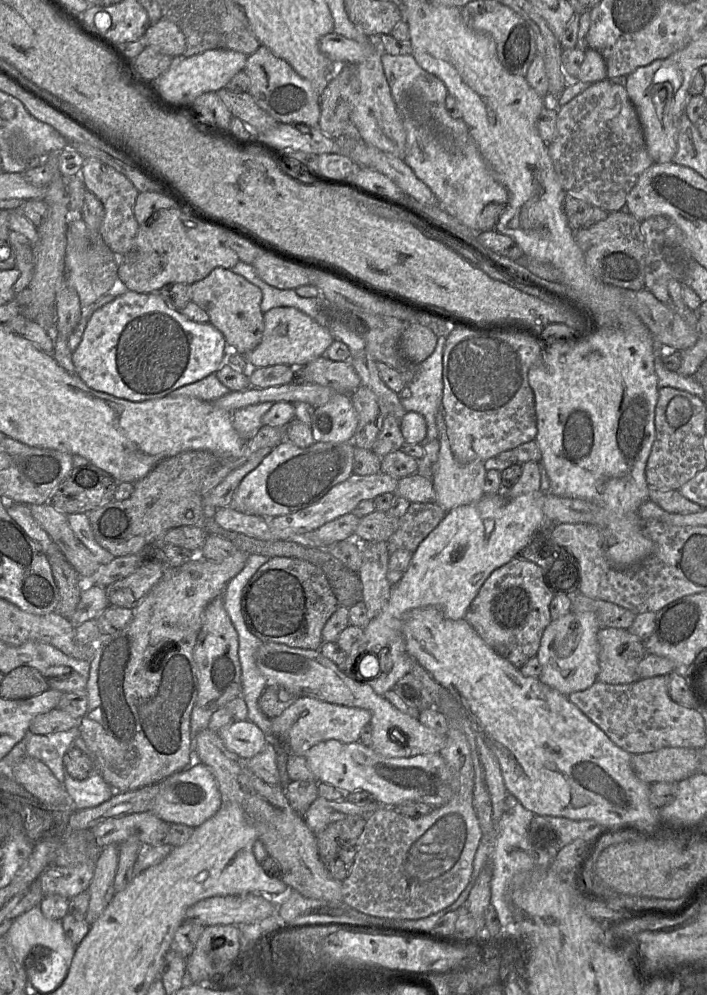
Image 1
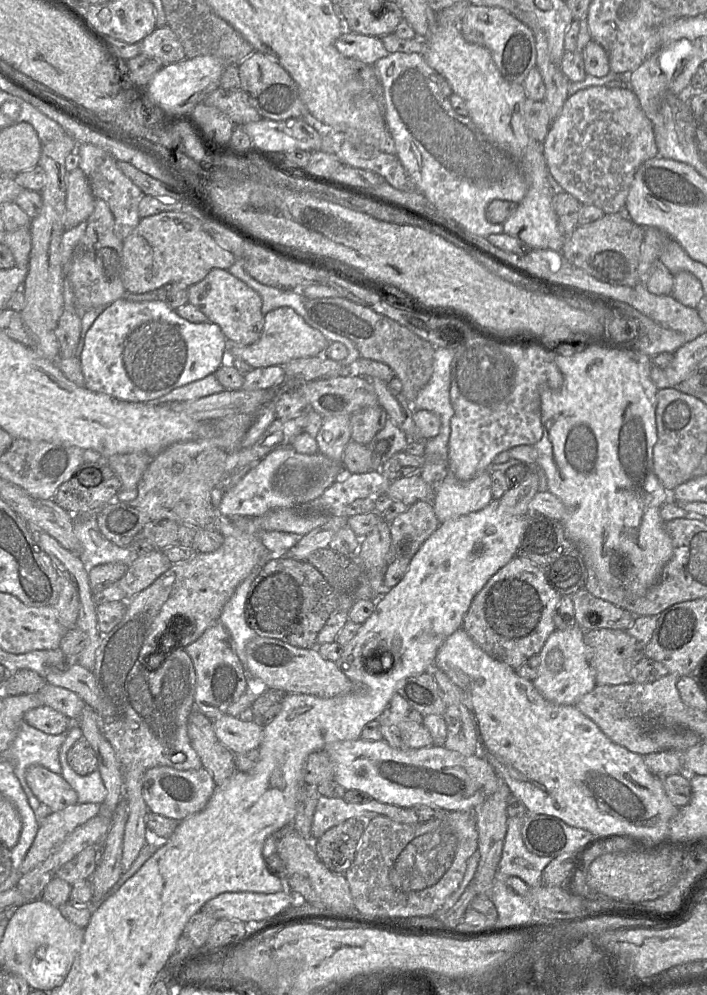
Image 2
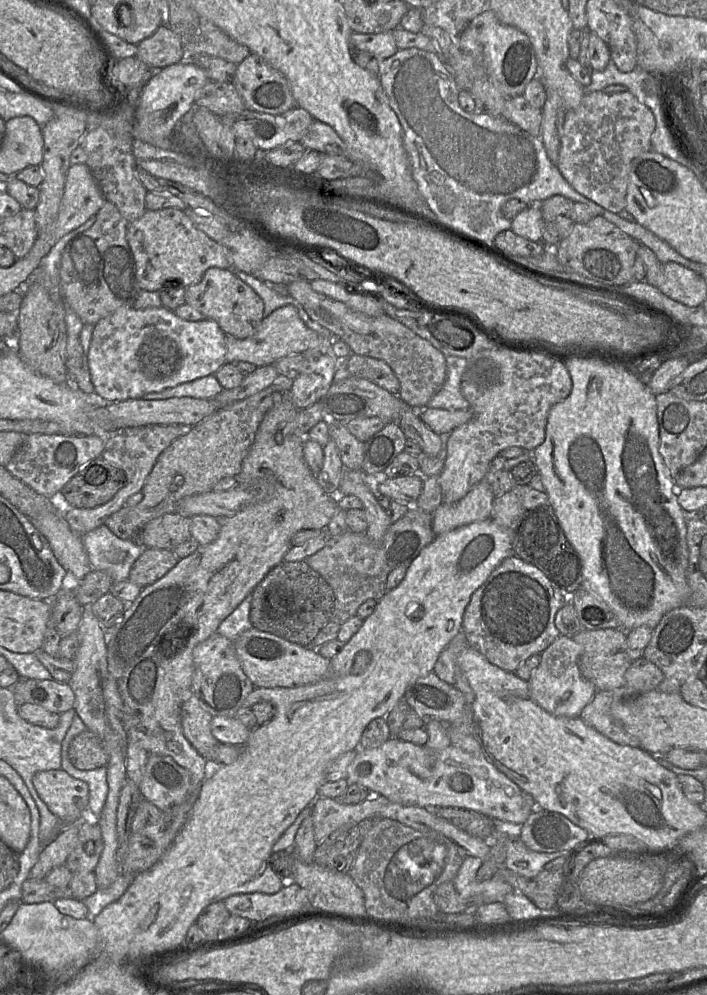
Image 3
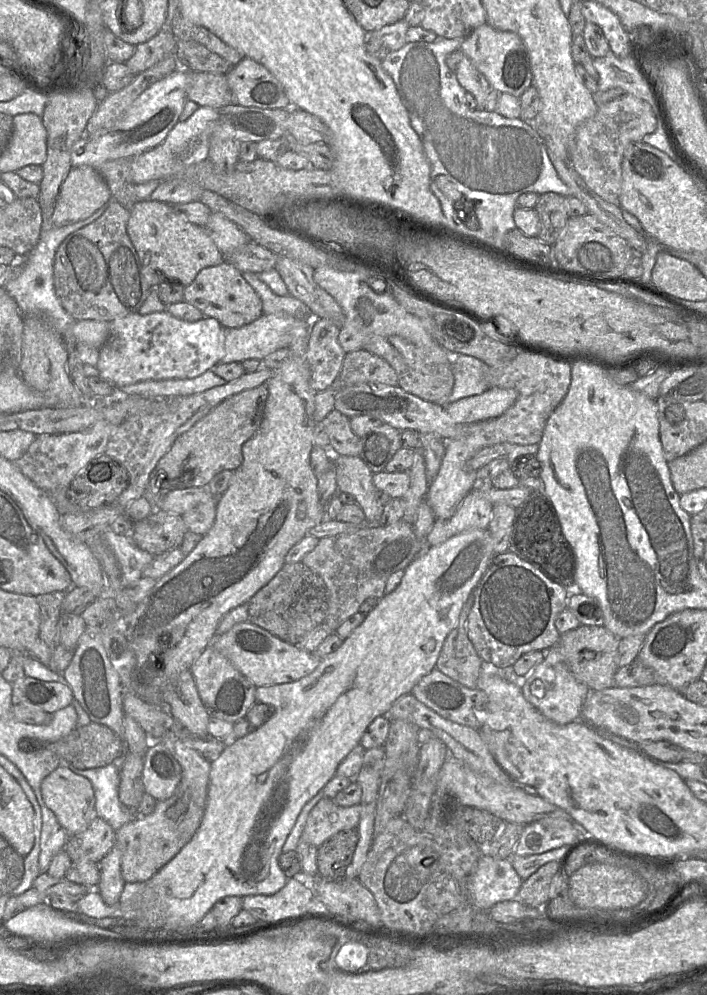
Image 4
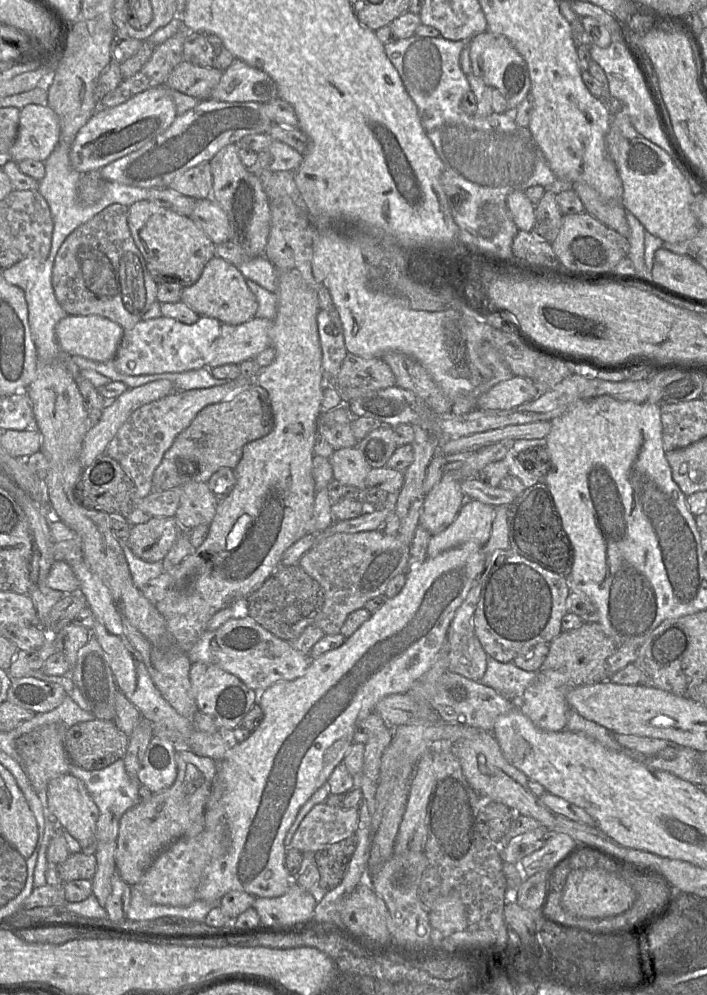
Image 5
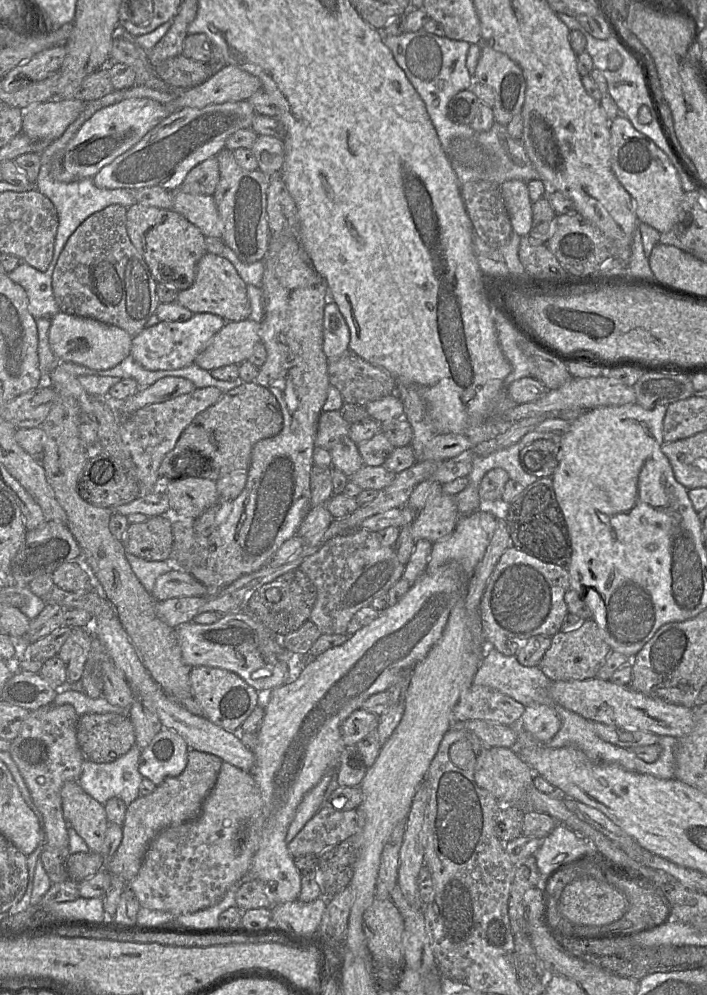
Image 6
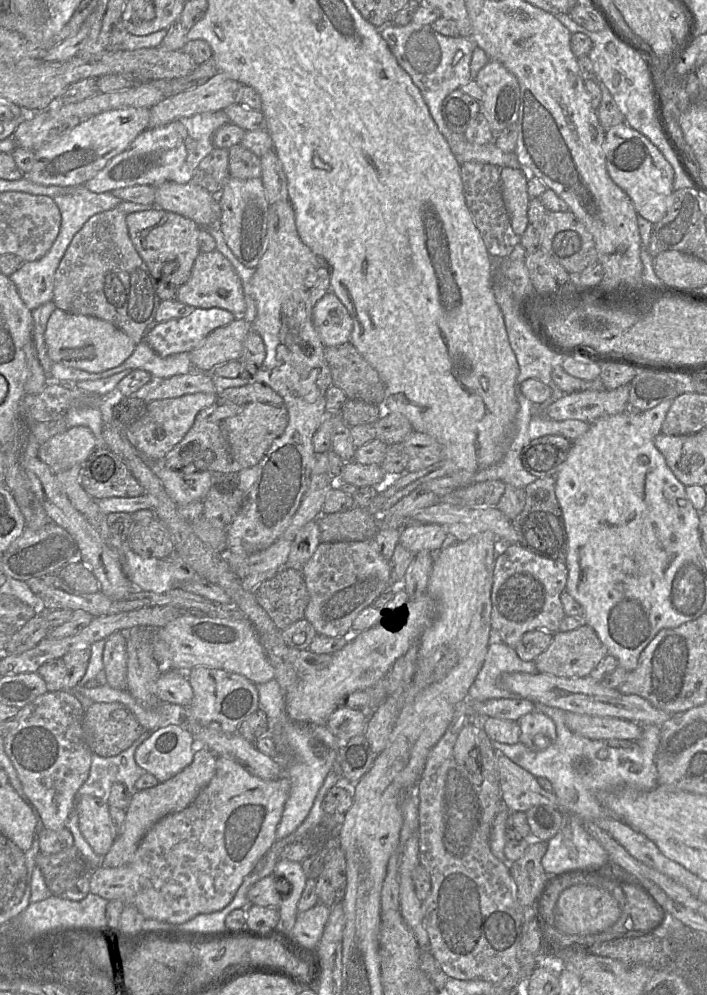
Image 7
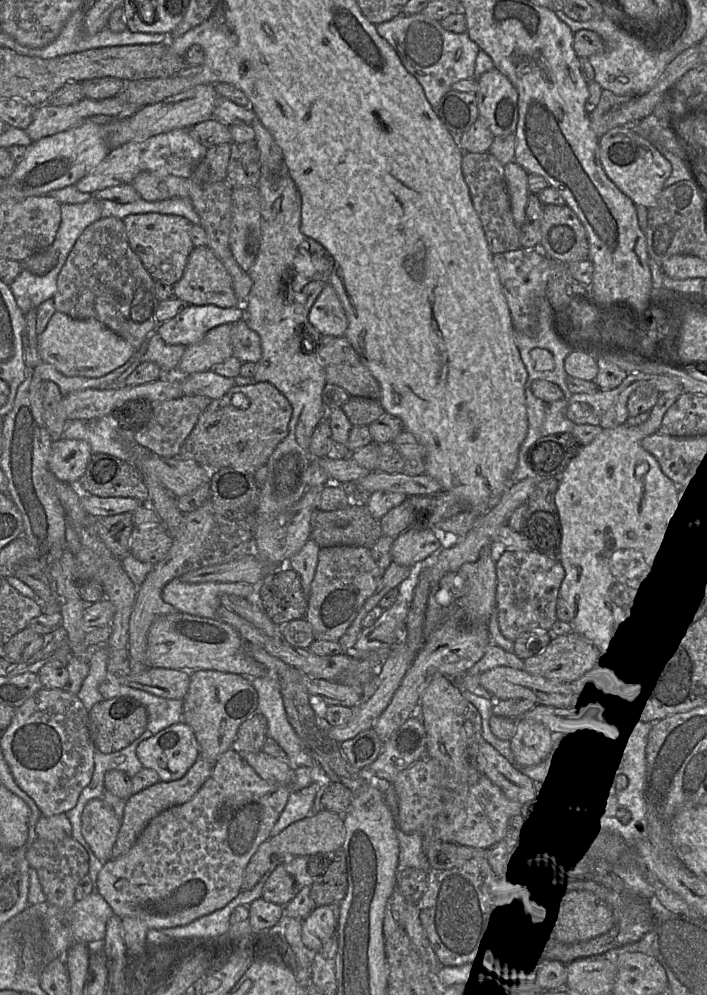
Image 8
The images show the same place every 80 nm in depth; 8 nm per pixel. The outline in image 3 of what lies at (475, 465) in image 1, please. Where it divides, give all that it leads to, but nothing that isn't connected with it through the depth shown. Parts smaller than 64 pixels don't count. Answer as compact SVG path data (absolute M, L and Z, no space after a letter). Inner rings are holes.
M484 479L459 501L442 502L432 515L432 530L435 536L474 522L490 519L494 497L488 479Z

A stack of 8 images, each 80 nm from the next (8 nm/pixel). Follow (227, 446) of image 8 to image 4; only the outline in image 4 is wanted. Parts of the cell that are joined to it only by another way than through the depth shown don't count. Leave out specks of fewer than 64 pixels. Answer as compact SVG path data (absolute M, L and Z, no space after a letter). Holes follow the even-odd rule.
M266 384L243 391L221 402L192 428L180 435L150 474L144 497L153 508L156 510L160 500L171 490L207 487L211 479L219 472L237 469L242 463L242 446L256 433L263 417L267 398L268 388Z

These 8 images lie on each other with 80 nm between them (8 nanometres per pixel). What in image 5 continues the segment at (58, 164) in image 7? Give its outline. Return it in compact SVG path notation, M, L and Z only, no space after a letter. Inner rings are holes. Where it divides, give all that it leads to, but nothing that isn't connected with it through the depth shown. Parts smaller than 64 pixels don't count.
M159 85L130 98L128 101L95 112L77 133L69 151L70 164L84 174L99 171L107 164L142 148L167 130L177 117L175 103L166 85Z

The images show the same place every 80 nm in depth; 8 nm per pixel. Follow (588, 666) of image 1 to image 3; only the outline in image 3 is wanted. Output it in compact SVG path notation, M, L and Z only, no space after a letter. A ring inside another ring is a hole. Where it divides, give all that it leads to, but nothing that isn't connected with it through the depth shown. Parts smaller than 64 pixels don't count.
M559 635L540 654L540 663L527 681L531 699L551 715L578 717L582 709L597 692L595 686L585 679L579 669L580 647L571 636Z

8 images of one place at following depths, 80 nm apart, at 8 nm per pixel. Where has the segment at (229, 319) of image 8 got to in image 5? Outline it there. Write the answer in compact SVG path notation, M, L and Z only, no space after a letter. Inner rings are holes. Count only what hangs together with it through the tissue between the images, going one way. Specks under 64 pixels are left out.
M163 316L141 320L131 329L124 330L112 361L119 372L129 376L182 373L204 368L211 359L211 350L221 325L217 319L207 316L200 316L191 325Z

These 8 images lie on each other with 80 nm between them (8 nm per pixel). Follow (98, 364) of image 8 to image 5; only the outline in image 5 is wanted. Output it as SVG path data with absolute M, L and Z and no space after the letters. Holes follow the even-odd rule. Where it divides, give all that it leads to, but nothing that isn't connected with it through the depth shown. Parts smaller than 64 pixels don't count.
M67 315L55 327L63 354L82 356L95 362L113 360L123 333L120 325L97 315Z

